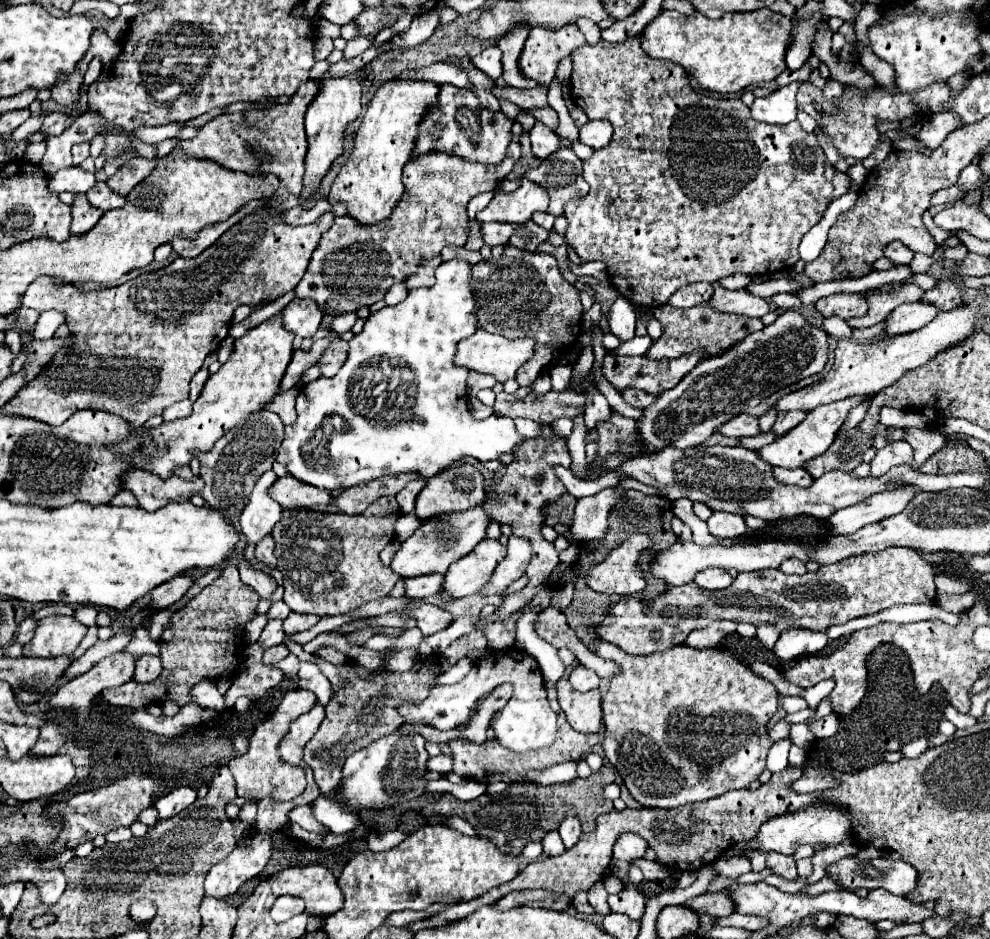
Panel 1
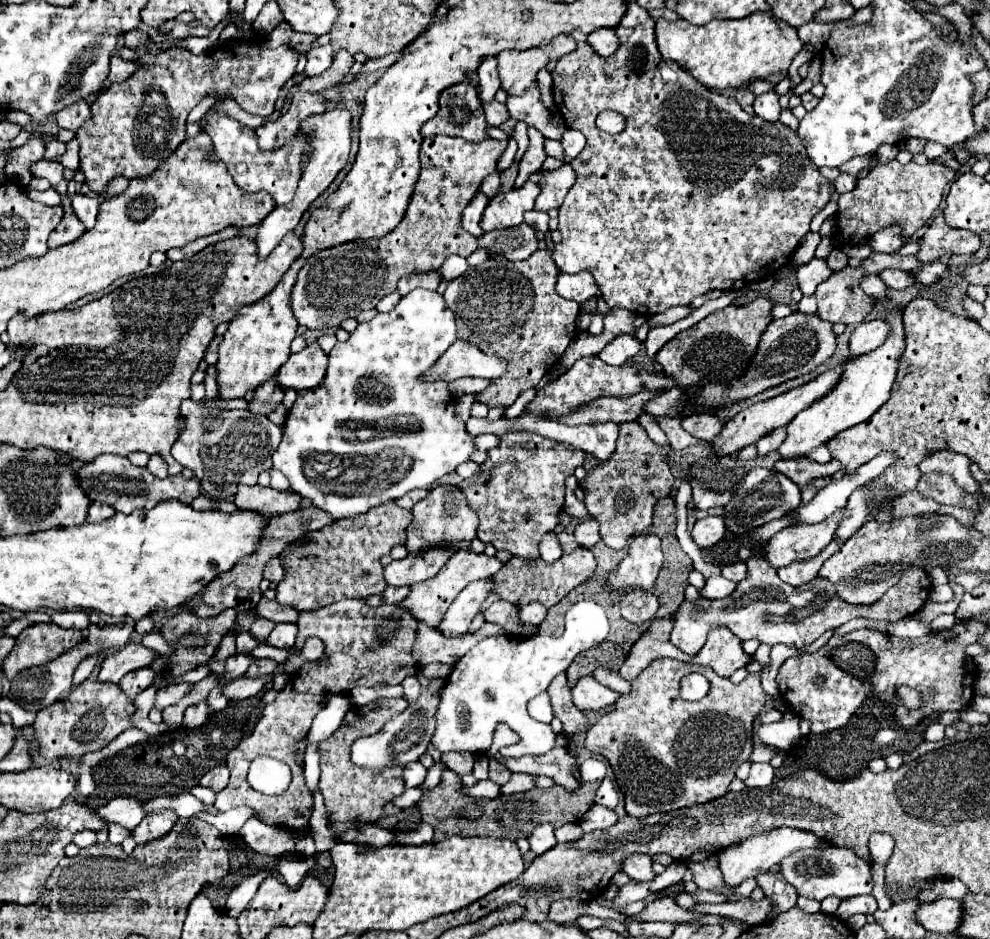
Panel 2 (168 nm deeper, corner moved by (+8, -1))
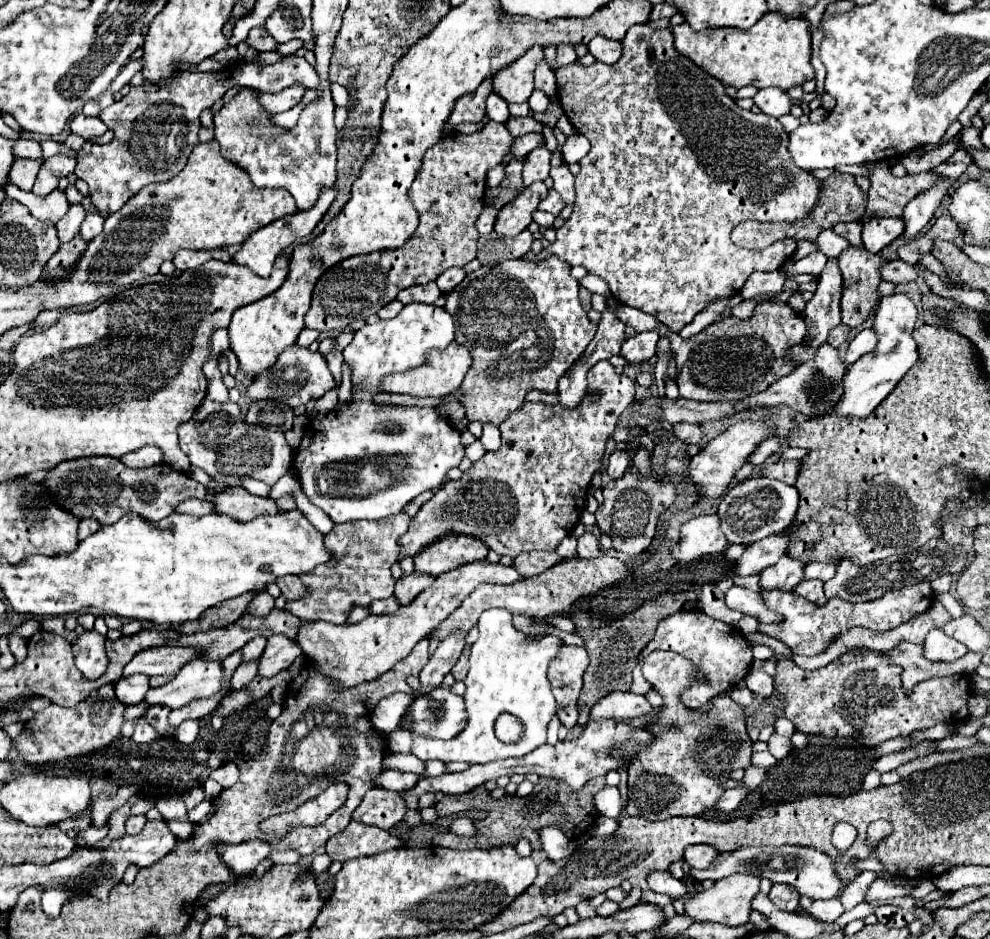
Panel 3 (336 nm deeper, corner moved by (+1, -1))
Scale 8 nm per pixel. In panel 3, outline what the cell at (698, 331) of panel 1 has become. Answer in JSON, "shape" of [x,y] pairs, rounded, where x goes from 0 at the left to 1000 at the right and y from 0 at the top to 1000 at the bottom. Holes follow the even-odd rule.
{"shape":[[[781,316],[771,318],[757,340],[734,335],[696,361],[686,357],[676,359],[686,395],[686,419],[702,427],[744,427],[763,416],[771,416],[805,391],[801,384],[791,384],[791,380],[793,372],[811,363],[811,359],[813,342],[809,333],[803,333],[795,323],[783,321]]]}

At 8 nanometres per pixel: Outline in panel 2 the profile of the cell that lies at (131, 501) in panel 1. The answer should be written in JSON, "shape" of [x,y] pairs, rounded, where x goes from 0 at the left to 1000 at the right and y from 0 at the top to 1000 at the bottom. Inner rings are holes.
{"shape":[[[93,536],[91,542],[89,542],[89,551],[87,551],[87,557],[101,557],[109,551],[113,551],[117,544],[111,540],[111,538],[101,538],[101,536]]]}

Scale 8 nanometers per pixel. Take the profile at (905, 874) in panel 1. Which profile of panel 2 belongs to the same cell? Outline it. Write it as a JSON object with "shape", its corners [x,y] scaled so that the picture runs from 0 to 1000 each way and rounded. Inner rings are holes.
{"shape":[[[834,902],[834,904],[808,904],[798,908],[788,917],[788,930],[792,932],[794,940],[802,942],[806,953],[816,957],[830,960],[836,953],[844,955],[865,955],[881,951],[881,932],[879,921],[865,913],[859,904],[848,902]]]}

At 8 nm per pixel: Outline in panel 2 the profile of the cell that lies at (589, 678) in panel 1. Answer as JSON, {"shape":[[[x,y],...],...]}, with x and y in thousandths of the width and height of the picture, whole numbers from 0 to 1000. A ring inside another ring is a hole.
{"shape":[[[590,721],[578,734],[578,744],[586,757],[596,759],[596,757],[610,757],[618,753],[626,744],[626,738],[610,732],[600,721]]]}

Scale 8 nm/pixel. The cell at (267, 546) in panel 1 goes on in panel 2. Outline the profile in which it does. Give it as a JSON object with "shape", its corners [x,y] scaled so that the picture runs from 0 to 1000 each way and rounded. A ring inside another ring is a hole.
{"shape":[[[277,593],[277,597],[269,602],[269,606],[267,606],[267,617],[275,619],[275,621],[283,621],[283,619],[287,617],[287,606],[285,606],[285,600],[283,600],[281,593]]]}

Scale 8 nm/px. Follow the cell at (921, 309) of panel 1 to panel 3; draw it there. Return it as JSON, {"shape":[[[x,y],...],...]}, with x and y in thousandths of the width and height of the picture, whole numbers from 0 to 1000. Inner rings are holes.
{"shape":[[[872,350],[870,355],[866,355],[862,361],[860,361],[860,365],[858,365],[858,370],[856,370],[856,387],[860,389],[860,387],[864,387],[868,380],[872,380],[874,376],[880,376],[882,372],[884,372],[884,367],[886,367],[886,363],[888,363],[888,359],[886,359],[886,355],[882,353],[882,350]]]}

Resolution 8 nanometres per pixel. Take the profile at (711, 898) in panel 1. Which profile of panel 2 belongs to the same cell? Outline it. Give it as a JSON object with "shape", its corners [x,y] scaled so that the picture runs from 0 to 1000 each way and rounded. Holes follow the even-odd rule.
{"shape":[[[665,955],[663,960],[657,960],[646,972],[642,972],[638,979],[642,981],[675,981],[675,983],[691,983],[699,981],[699,977],[707,977],[705,972],[699,972],[691,966],[685,966],[679,955]]]}

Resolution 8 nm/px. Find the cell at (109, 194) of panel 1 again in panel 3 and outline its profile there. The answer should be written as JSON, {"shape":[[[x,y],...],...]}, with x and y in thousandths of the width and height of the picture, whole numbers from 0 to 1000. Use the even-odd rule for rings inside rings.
{"shape":[[[90,225],[84,240],[82,240],[82,250],[86,257],[92,257],[92,252],[100,250],[104,246],[104,231],[98,225]]]}

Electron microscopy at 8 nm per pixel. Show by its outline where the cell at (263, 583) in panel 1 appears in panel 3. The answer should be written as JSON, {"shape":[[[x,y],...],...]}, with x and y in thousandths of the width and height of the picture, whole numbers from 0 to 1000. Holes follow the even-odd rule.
{"shape":[[[478,597],[476,602],[466,602],[464,606],[458,606],[456,610],[447,610],[439,617],[439,621],[423,632],[419,640],[413,644],[403,646],[395,655],[373,655],[371,659],[359,663],[359,666],[334,666],[330,661],[304,661],[306,670],[302,670],[302,689],[306,691],[306,698],[316,702],[326,719],[340,723],[346,732],[363,729],[367,725],[379,723],[385,717],[393,715],[401,704],[409,702],[419,685],[423,685],[427,678],[435,676],[441,666],[445,666],[466,642],[468,638],[486,621],[520,621],[524,617],[524,610],[518,604],[506,602],[506,600],[494,600]]]}

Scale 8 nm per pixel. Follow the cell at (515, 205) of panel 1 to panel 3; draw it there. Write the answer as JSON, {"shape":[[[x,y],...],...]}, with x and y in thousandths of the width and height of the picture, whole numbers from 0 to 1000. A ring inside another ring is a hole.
{"shape":[[[548,193],[538,195],[536,199],[530,199],[516,216],[512,216],[500,235],[500,248],[508,252],[520,252],[526,244],[532,244],[532,240],[538,235],[538,225],[542,218],[553,210],[553,199]]]}

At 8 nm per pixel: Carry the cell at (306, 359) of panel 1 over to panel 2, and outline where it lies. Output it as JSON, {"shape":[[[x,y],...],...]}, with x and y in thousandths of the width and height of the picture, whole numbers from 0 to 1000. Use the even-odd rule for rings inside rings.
{"shape":[[[275,404],[267,406],[267,410],[263,410],[257,423],[251,427],[251,436],[255,440],[271,440],[273,436],[285,429],[285,423],[287,423],[287,416],[281,410],[275,410]]]}

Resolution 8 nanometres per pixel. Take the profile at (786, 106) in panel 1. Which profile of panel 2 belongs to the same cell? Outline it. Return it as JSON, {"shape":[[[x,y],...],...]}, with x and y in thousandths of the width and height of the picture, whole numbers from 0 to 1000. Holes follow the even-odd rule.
{"shape":[[[776,97],[776,99],[770,99],[762,105],[762,120],[766,125],[770,125],[772,129],[786,129],[788,125],[788,110],[786,110],[786,99],[784,97]]]}

